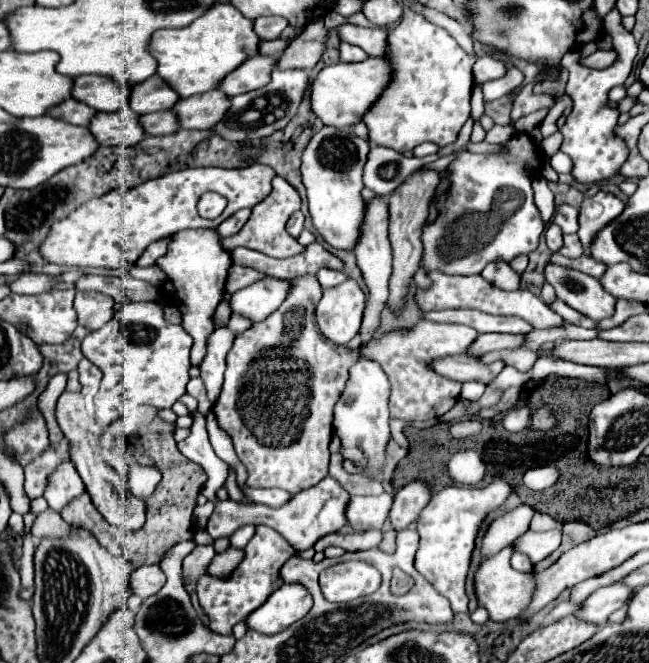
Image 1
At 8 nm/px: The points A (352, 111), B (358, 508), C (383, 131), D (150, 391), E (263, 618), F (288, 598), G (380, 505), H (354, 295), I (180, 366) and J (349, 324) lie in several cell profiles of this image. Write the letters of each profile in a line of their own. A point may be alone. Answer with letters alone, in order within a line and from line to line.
A
B G
C
D I
E F
H J

